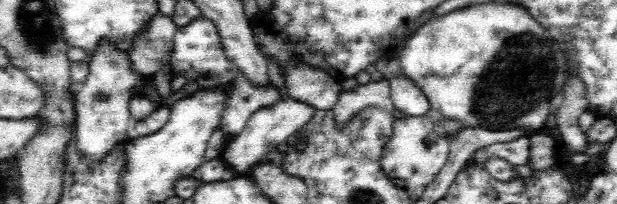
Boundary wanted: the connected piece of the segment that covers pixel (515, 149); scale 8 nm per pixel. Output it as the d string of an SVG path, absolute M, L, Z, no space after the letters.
M520 137L512 143L494 143L483 149L478 149L472 155L470 164L484 167L489 158L500 158L506 160L514 168L525 166L530 163L530 149L530 141L527 137Z

